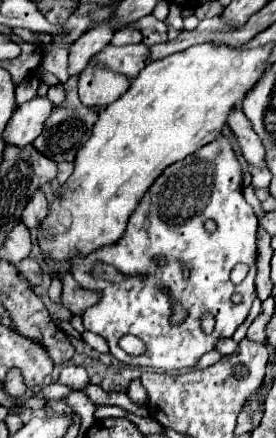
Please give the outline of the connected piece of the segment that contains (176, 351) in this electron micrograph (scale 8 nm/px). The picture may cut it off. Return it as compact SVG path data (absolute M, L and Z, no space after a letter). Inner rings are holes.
M220 136L162 172L158 182L150 186L146 196L138 202L138 208L130 214L126 232L118 242L98 248L88 256L74 256L74 280L86 290L100 292L98 304L82 314L84 328L104 336L110 352L120 362L150 366L164 372L196 366L200 356L210 352L218 338L232 336L250 312L252 300L256 298L256 232L258 218L242 194L242 166L230 138ZM208 218L218 224L212 234L204 228ZM158 258L164 258L166 264L160 266ZM96 260L114 264L128 278L120 284L94 280L90 268ZM178 262L190 268L188 276L182 274ZM240 262L248 264L250 270L244 282L236 286L230 280L230 272ZM142 274L148 274L148 278L142 280ZM232 294L240 294L242 302L234 304ZM174 304L182 304L188 312L186 320L180 324L172 324L170 320ZM206 312L216 320L212 334L204 334L200 328L200 320ZM124 334L138 336L146 352L140 356L126 354L118 346Z

